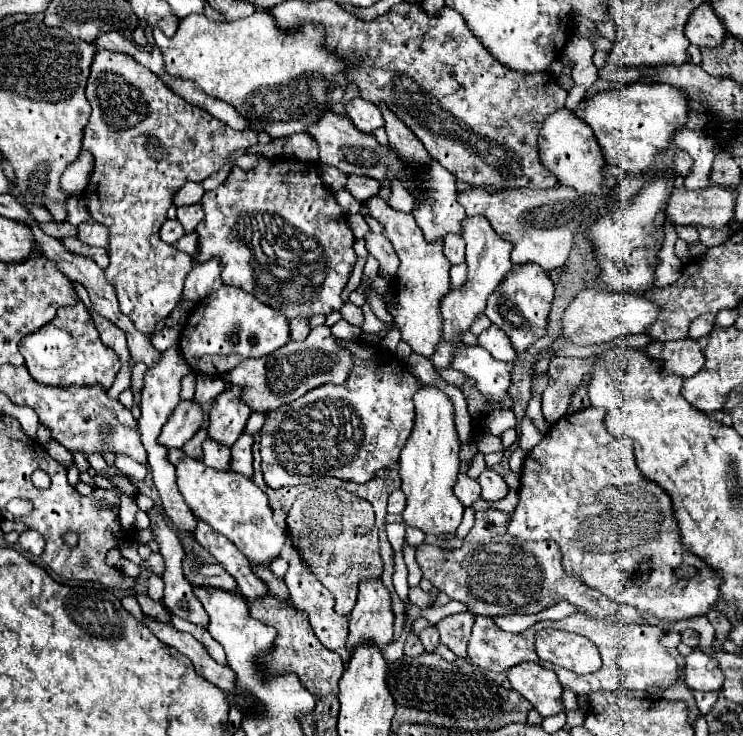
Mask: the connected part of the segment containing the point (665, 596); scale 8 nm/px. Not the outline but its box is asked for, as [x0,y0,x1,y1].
[506,406,720,620]

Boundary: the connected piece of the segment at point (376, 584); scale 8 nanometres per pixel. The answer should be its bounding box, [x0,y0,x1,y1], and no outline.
[348,578,392,650]

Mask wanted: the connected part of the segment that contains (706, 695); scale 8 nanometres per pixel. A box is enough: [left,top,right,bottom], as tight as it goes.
[692,690,718,714]

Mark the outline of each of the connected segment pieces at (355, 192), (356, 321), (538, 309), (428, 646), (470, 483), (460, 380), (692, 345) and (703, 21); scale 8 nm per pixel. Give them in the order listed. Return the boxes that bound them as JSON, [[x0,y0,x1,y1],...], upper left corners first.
[[346,174,380,202],[340,302,364,326],[484,264,554,354],[420,626,440,652],[454,474,480,506],[442,368,468,388],[646,338,706,376],[686,2,726,48]]

